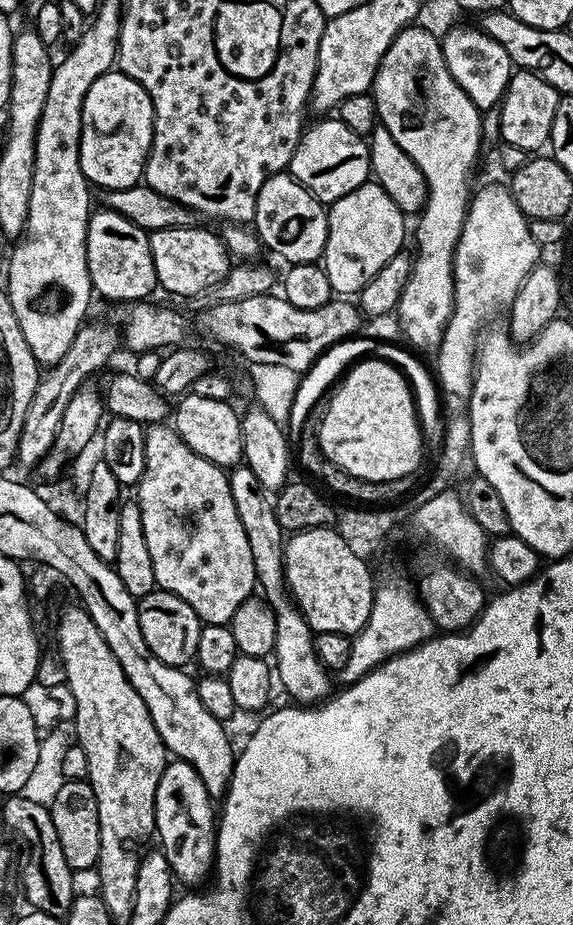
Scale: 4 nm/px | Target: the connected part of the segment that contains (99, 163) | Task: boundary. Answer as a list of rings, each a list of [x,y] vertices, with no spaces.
[[[113,70],[102,74],[102,78],[98,78],[98,82],[94,82],[94,86],[90,86],[90,90],[86,90],[86,98],[82,102],[82,134],[80,135],[80,165],[82,166],[82,174],[88,179],[89,185],[100,187],[100,190],[122,190],[129,188],[135,184],[141,183],[144,174],[144,163],[148,161],[148,151],[152,145],[152,103],[150,102],[150,94],[146,94],[146,90],[134,78],[130,78],[126,73],[119,70]]]

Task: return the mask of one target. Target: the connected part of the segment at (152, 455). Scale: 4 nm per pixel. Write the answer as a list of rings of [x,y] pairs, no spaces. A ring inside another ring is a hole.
[[[161,422],[149,427],[146,431],[146,470],[142,474],[140,483],[135,485],[134,492],[137,496],[135,499],[140,505],[142,530],[146,534],[146,546],[150,549],[150,562],[154,562],[154,578],[157,589],[182,598],[182,602],[189,604],[199,614],[204,624],[231,625],[234,610],[238,610],[238,606],[242,606],[242,602],[246,602],[246,598],[253,595],[257,582],[254,558],[250,558],[250,542],[246,542],[246,530],[242,530],[242,522],[238,522],[238,510],[234,510],[234,498],[230,494],[230,486],[228,485],[228,472],[219,468],[214,462],[202,458],[202,454],[190,450],[190,446],[186,446],[186,442],[178,435],[175,427]]]

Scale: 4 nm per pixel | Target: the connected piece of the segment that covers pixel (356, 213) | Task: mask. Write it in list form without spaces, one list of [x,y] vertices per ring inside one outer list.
[[[375,182],[358,186],[358,190],[350,190],[350,194],[330,205],[322,267],[326,278],[330,278],[333,293],[344,298],[359,294],[366,282],[370,282],[370,278],[374,278],[374,274],[378,274],[378,270],[390,262],[390,258],[401,255],[404,220],[405,213],[394,206],[390,194],[386,194],[386,190]]]

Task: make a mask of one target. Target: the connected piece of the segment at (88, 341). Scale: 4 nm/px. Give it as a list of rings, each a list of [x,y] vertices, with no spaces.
[[[85,322],[74,334],[74,342],[70,342],[70,350],[48,371],[45,371],[36,383],[34,398],[30,398],[30,406],[26,410],[26,418],[22,422],[22,430],[18,438],[15,459],[20,460],[24,468],[35,469],[40,461],[48,455],[54,438],[58,434],[58,426],[62,422],[62,414],[66,414],[66,406],[70,406],[70,398],[79,388],[85,387],[91,372],[96,372],[119,348],[122,348],[122,332],[115,323],[92,324]]]

